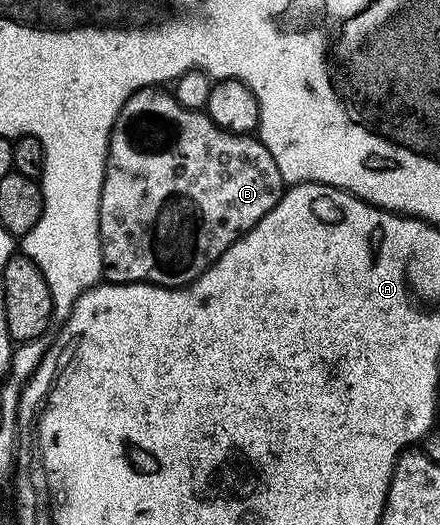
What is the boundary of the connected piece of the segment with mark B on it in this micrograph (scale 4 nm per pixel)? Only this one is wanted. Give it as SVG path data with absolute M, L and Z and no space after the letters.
M156 85L134 92L123 104L109 134L100 236L103 274L110 282L151 282L155 286L194 282L231 244L253 230L287 189L279 164L275 164L260 137L219 126L205 110L183 108L165 90Z

